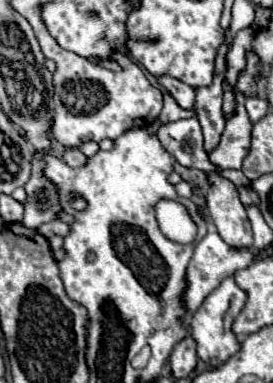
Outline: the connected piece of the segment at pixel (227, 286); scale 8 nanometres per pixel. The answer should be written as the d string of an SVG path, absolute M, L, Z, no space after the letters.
M232 277L224 279L206 299L204 303L194 311L192 315L192 321L190 321L190 327L192 327L192 339L196 341L198 345L198 357L204 361L204 363L210 363L210 365L220 365L224 363L228 357L232 357L238 349L240 349L240 343L238 339L234 337L234 333L230 331L230 325L234 323L236 315L240 313L240 309L244 307L244 301L246 301L246 293L234 283Z

